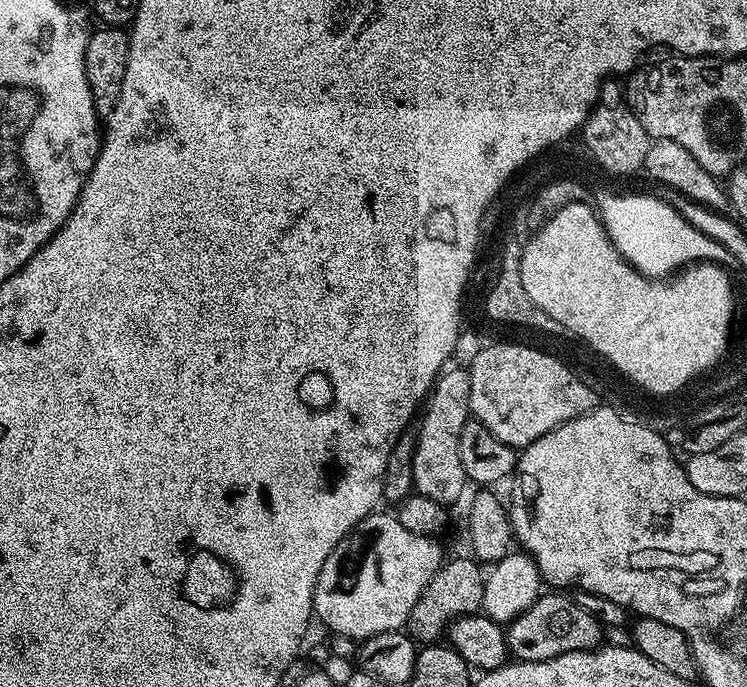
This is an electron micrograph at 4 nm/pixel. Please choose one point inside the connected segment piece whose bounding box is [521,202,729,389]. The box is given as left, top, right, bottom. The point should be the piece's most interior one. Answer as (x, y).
(661, 330)

